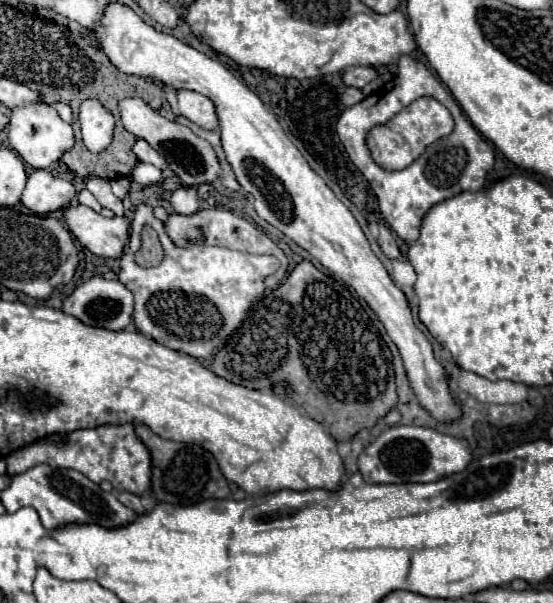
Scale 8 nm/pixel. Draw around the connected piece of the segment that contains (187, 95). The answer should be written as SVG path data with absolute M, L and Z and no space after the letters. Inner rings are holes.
M179 90L177 98L179 98L179 112L183 118L195 122L205 130L217 130L219 126L217 112L207 96L191 90Z

